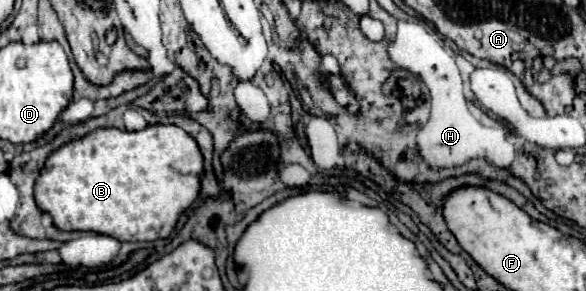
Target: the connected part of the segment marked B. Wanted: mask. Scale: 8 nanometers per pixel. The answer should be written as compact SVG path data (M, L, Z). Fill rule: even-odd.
M146 126L138 132L98 128L78 140L66 142L46 158L34 184L34 200L38 210L50 214L54 226L60 230L88 230L112 236L120 242L150 242L170 236L180 212L196 200L202 164L196 142L178 126Z

